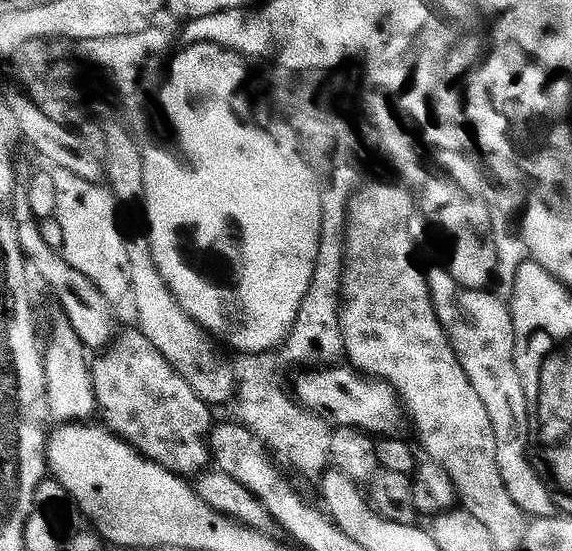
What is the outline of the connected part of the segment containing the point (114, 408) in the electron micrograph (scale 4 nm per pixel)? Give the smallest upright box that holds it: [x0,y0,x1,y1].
[91,329,211,477]

